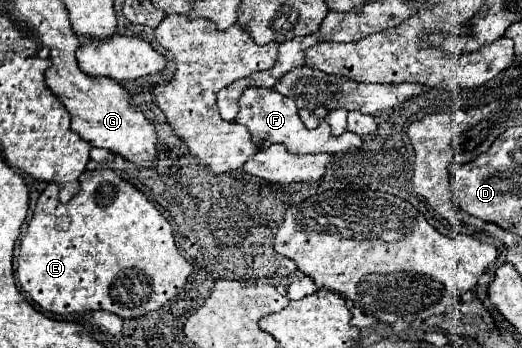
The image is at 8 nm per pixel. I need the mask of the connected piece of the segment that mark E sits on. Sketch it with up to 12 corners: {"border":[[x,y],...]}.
{"border":[[115,171],[49,183],[17,279],[45,311],[151,313],[191,263]]}

